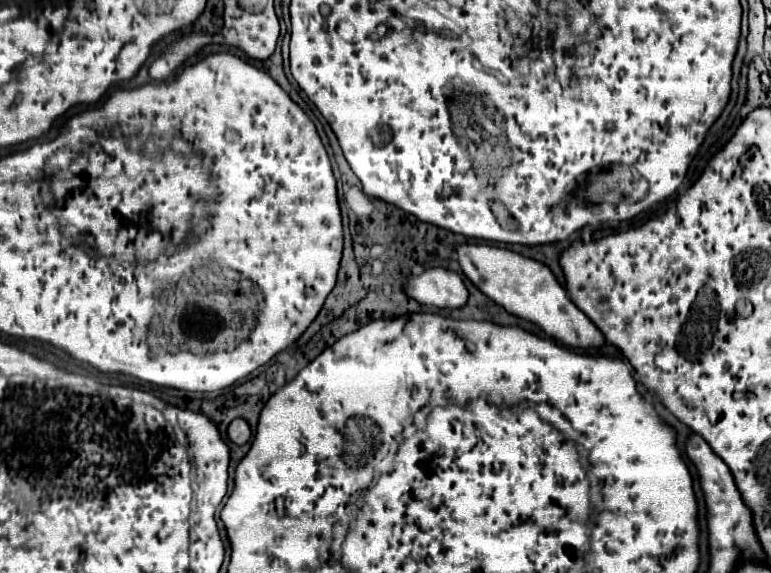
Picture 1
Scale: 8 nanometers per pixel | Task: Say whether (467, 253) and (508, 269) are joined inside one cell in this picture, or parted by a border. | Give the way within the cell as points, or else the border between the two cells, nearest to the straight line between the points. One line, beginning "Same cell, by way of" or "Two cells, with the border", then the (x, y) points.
Same cell, by way of (489, 263)

